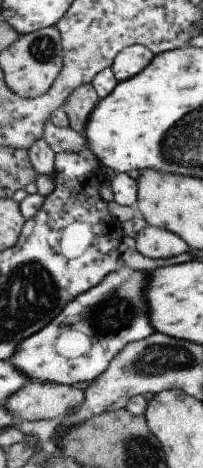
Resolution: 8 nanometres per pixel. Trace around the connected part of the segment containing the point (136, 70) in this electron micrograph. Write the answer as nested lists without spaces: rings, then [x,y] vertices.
[[[136,44],[122,51],[112,66],[119,82],[125,82],[144,72],[156,60],[156,54],[148,46]]]

